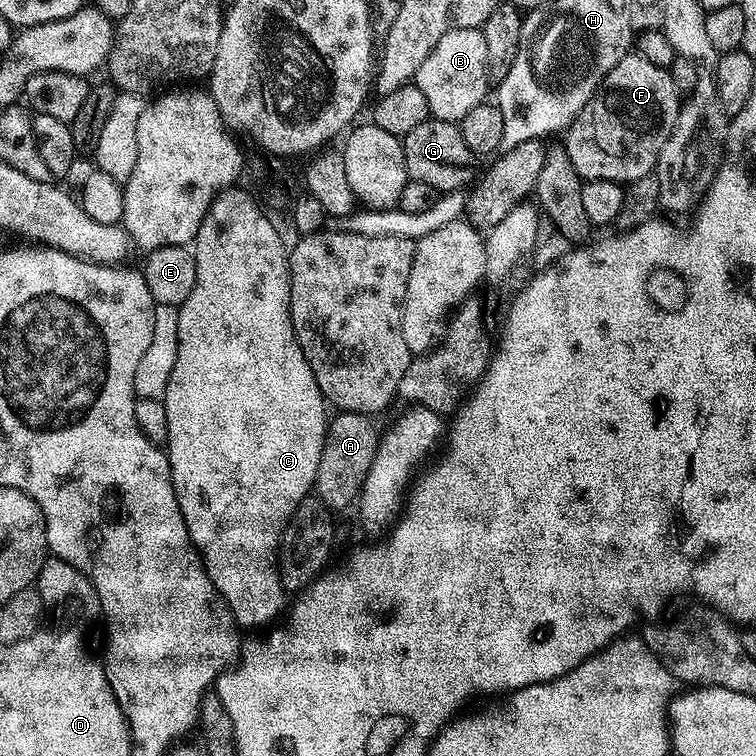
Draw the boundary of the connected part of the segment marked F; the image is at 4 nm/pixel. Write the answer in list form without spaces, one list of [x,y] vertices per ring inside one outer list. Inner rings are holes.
[[[639,54],[622,57],[618,66],[606,74],[590,103],[572,119],[566,129],[568,137],[562,140],[562,146],[568,152],[570,162],[581,181],[609,180],[627,186],[638,178],[653,175],[660,151],[664,149],[665,142],[678,122],[681,103],[682,94],[674,86],[674,78],[669,69],[654,66],[654,62],[646,62],[646,58]]]

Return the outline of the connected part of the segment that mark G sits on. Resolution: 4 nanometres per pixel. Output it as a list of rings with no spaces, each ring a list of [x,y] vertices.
[[[430,118],[422,122],[422,126],[414,126],[410,134],[402,137],[402,143],[409,180],[426,182],[426,186],[434,186],[437,193],[441,193],[463,189],[463,184],[471,185],[477,179],[478,158],[462,139],[459,123]]]

